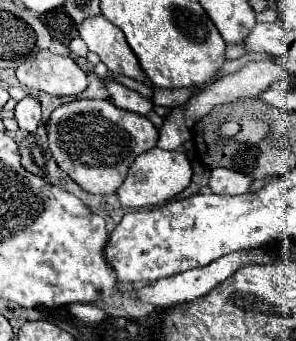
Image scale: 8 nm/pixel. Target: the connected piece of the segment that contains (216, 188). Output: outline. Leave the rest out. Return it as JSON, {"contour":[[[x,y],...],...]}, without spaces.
{"contour":[[[213,169],[209,179],[209,189],[221,195],[241,195],[253,185],[253,179],[231,169]]]}

